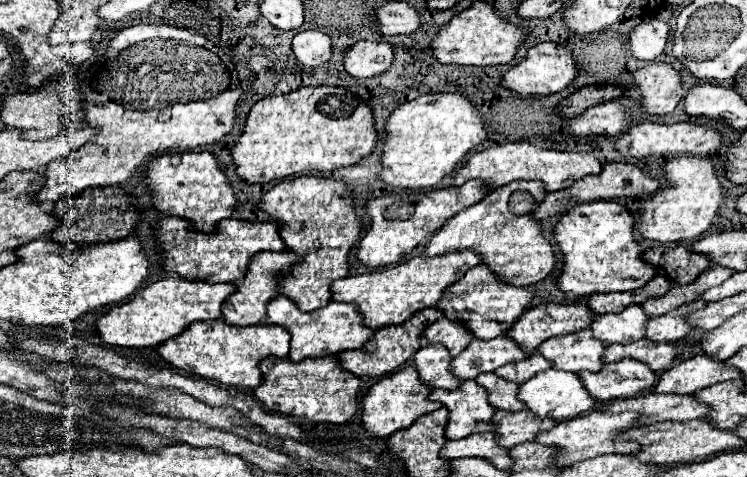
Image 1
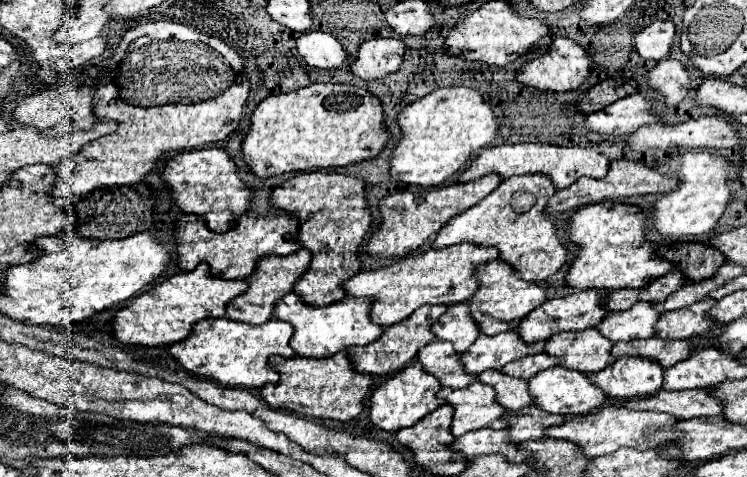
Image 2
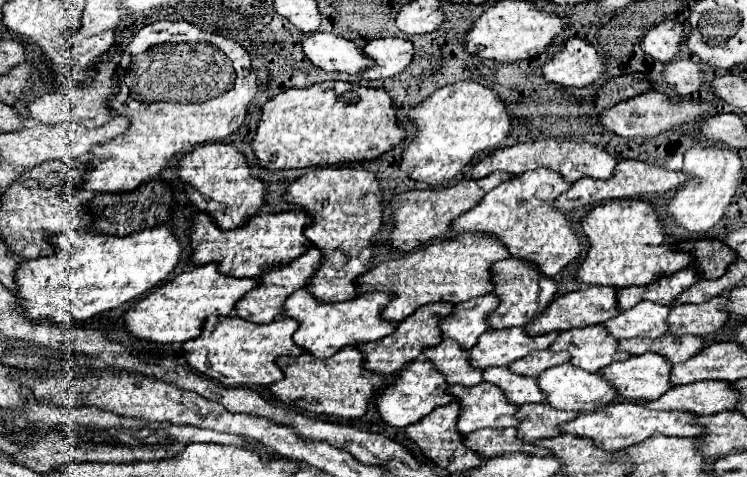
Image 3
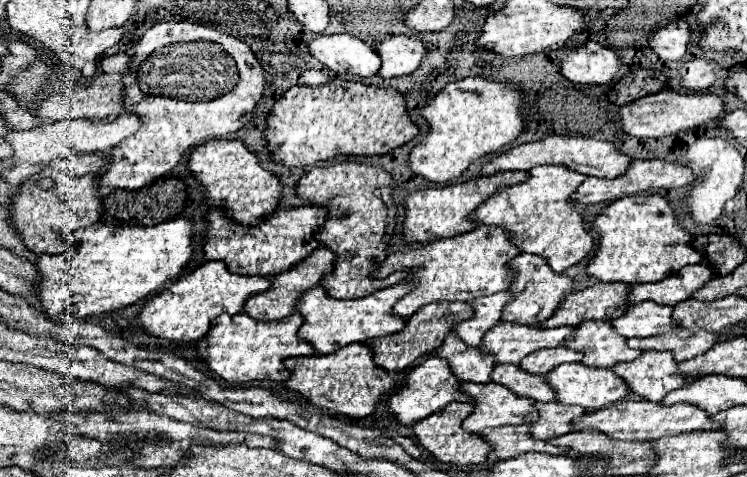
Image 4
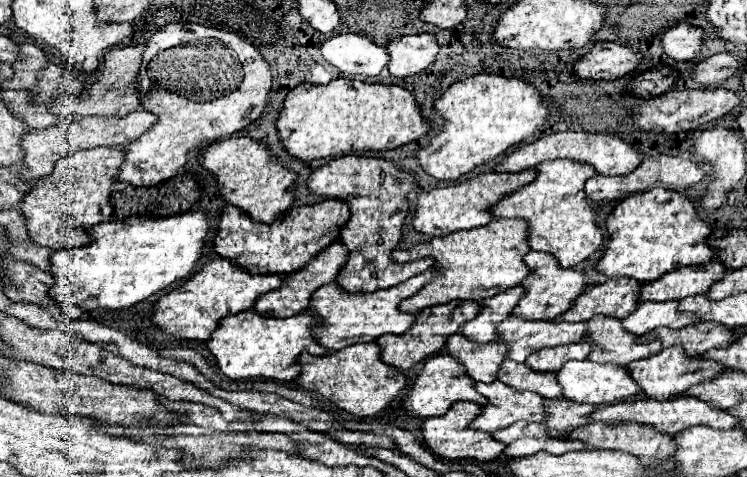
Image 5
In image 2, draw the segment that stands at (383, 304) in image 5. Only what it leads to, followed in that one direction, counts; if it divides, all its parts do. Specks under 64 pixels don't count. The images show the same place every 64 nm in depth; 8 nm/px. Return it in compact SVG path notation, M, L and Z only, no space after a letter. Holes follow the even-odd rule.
M290 292L280 302L276 302L274 318L290 322L294 326L292 348L296 350L298 356L328 358L348 346L354 346L354 344L364 346L368 342L374 342L374 340L378 340L378 336L384 334L384 326L374 324L370 318L374 302L376 302L376 298L368 298L368 296L364 296L364 298L348 296L340 302L328 304L328 306L312 306L312 304L306 304L296 292Z

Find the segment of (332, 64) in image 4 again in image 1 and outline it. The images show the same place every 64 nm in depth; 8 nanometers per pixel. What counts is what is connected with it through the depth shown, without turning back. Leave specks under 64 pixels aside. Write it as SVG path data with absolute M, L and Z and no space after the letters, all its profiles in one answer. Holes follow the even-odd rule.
M320 30L296 32L292 38L292 52L304 66L326 66L332 60L332 38Z

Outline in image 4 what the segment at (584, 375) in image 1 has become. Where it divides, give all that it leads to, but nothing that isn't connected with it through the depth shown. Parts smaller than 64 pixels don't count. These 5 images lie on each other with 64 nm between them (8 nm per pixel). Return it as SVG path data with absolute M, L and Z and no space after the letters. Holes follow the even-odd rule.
M658 350L644 352L644 356L638 356L632 362L616 364L614 370L618 376L624 376L624 380L628 380L632 392L654 402L662 402L668 392L696 380L678 370L678 362L672 352Z

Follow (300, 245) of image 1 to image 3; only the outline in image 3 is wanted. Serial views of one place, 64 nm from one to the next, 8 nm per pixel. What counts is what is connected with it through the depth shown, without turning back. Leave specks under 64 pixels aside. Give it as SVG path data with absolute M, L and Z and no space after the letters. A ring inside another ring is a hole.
M318 166L310 168L304 176L294 180L290 184L288 202L300 204L306 212L312 216L312 226L304 230L306 238L324 252L324 264L318 268L314 278L308 284L308 290L322 302L344 302L352 300L356 294L360 294L360 286L356 282L358 276L370 270L370 262L374 260L374 238L382 232L382 216L384 216L384 200L382 200L382 190L380 190L380 180L372 170L364 168L348 168L348 166Z

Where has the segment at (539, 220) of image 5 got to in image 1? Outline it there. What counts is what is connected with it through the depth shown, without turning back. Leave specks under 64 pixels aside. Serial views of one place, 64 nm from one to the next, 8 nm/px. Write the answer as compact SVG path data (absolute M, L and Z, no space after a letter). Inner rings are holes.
M514 180L506 186L494 188L494 192L490 192L484 200L480 200L478 204L452 216L432 236L424 254L436 256L436 254L448 254L454 250L470 248L470 250L478 252L482 256L484 264L488 264L504 282L510 282L514 286L528 286L528 284L536 284L536 282L544 280L548 274L552 274L552 270L556 266L554 244L550 240L546 240L546 236L542 234L540 222L532 214L520 216L520 214L512 214L508 210L508 198L516 190L530 192L538 204L548 194L546 186L540 180Z

